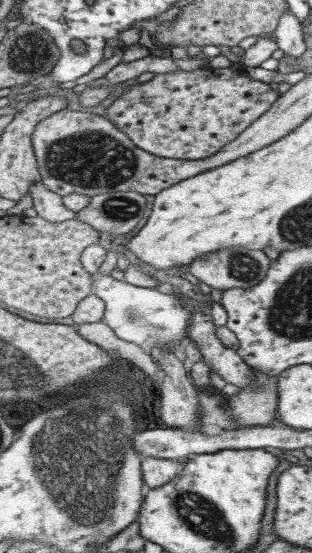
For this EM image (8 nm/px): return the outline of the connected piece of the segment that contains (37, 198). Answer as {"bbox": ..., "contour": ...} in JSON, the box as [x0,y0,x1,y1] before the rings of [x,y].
{"bbox":[29,181,77,222],"contour":[[[41,181],[32,183],[29,194],[32,196],[37,215],[50,222],[62,222],[76,217],[77,211],[66,208],[62,203],[63,198],[56,192],[47,190]]]}

